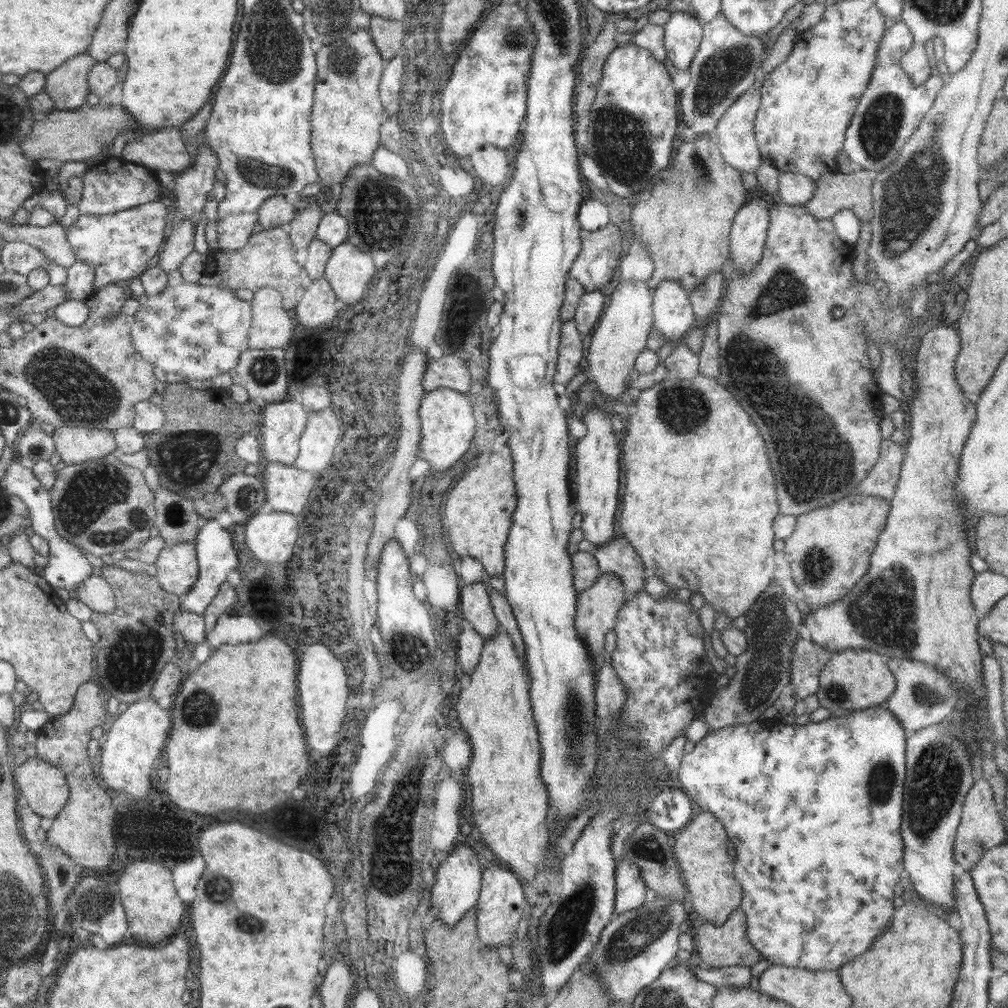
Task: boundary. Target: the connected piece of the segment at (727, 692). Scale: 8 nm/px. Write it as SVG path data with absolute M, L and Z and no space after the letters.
M773 577L769 587L746 612L747 627L742 631L747 638L747 649L736 656L734 670L720 682L705 709L703 719L710 731L758 721L779 698L783 688L791 683L793 648L800 638L795 627L803 624L802 614L774 580Z

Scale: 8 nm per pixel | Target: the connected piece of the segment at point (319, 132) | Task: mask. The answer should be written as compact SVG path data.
M357 30L348 38L335 39L331 43L323 44L315 53L315 57L317 77L311 112L311 149L319 174L319 183L327 188L332 183L344 182L352 168L372 162L374 151L380 144L379 128L386 119L379 97L379 84L385 60L380 56L368 30Z

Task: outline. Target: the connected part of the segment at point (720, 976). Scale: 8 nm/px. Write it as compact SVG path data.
M732 965L717 969L705 969L704 967L690 966L691 973L696 975L702 982L712 986L727 986L730 988L744 988L748 985L754 985L751 967Z

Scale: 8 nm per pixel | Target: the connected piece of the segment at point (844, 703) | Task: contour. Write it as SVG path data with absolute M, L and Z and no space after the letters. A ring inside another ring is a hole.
M863 648L833 652L820 672L819 690L816 693L820 707L836 714L840 708L858 711L887 702L896 690L896 682L883 657Z

